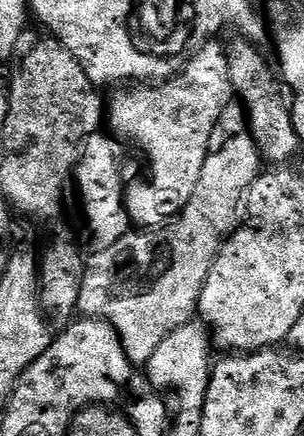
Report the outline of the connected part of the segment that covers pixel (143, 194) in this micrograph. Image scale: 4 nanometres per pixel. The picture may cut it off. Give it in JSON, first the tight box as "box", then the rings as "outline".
{"box":[108,40,232,227],"outline":[[[211,40],[193,51],[181,74],[157,84],[134,84],[119,89],[119,94],[108,102],[109,133],[115,139],[123,138],[139,146],[150,161],[150,182],[135,190],[127,189],[124,194],[127,216],[135,227],[165,227],[181,214],[188,200],[192,200],[192,192],[196,192],[204,160],[212,149],[210,137],[230,98],[232,102],[227,51],[218,44]]]}

